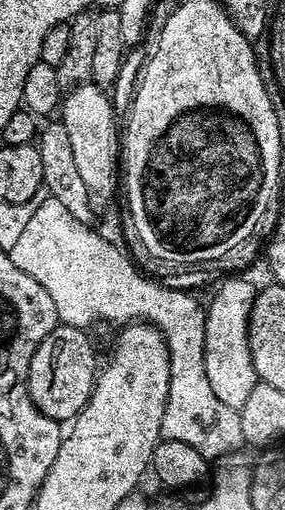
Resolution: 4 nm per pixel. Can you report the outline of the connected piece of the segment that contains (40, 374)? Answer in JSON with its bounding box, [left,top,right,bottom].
[27,325,97,424]

